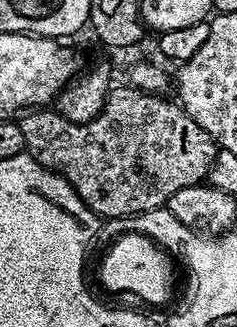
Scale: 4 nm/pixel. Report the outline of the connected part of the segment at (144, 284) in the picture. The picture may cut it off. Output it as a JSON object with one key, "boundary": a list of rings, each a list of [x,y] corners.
{"boundary":[[[129,232],[118,236],[109,247],[99,267],[99,277],[107,290],[129,293],[153,305],[165,302],[172,289],[174,292],[177,281],[174,260],[156,242],[143,234]]]}

